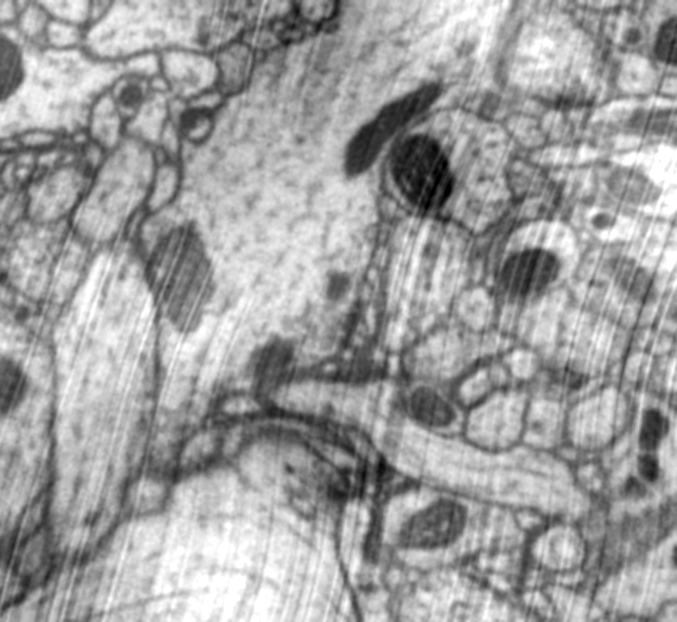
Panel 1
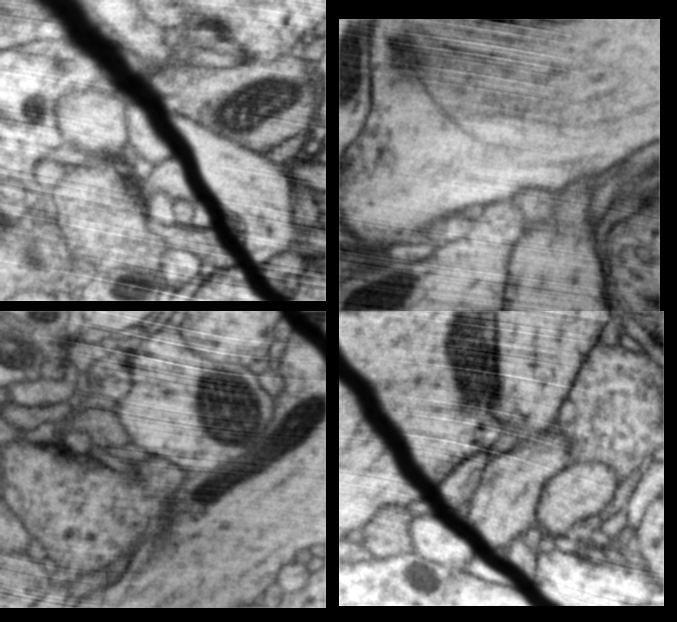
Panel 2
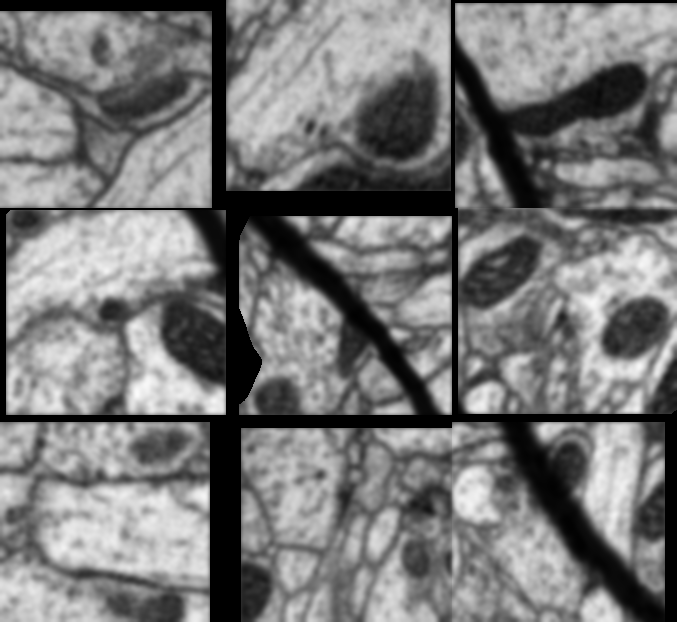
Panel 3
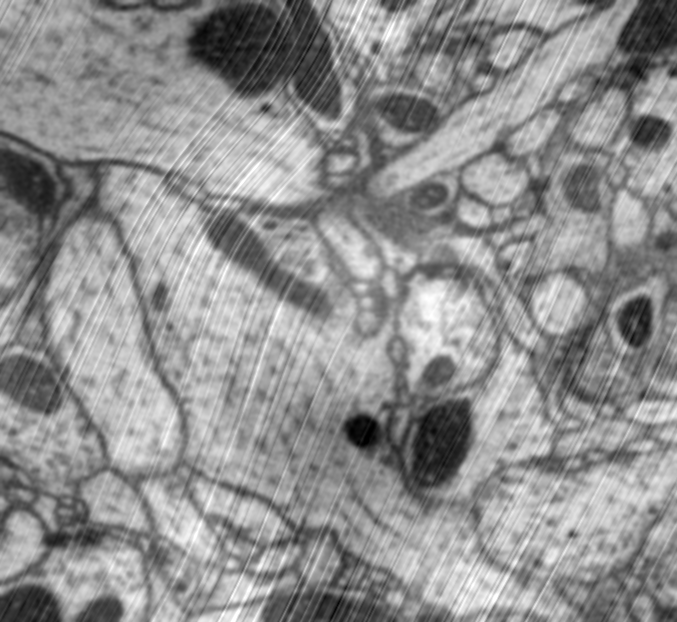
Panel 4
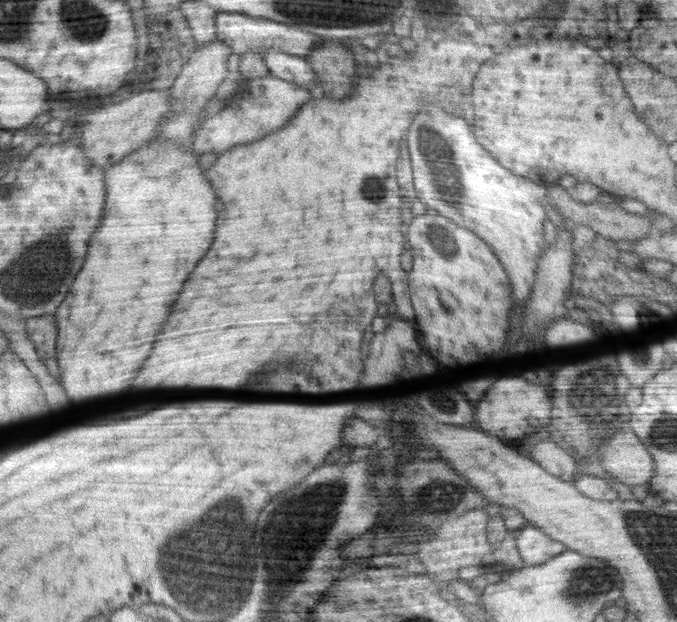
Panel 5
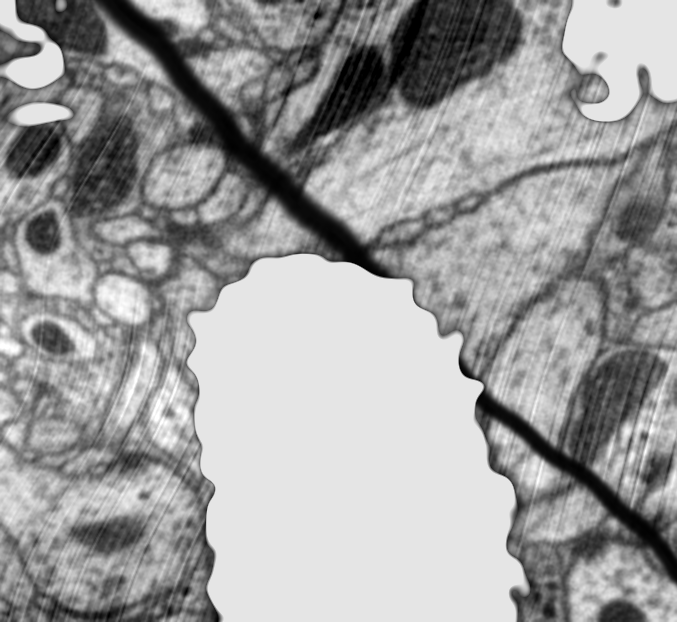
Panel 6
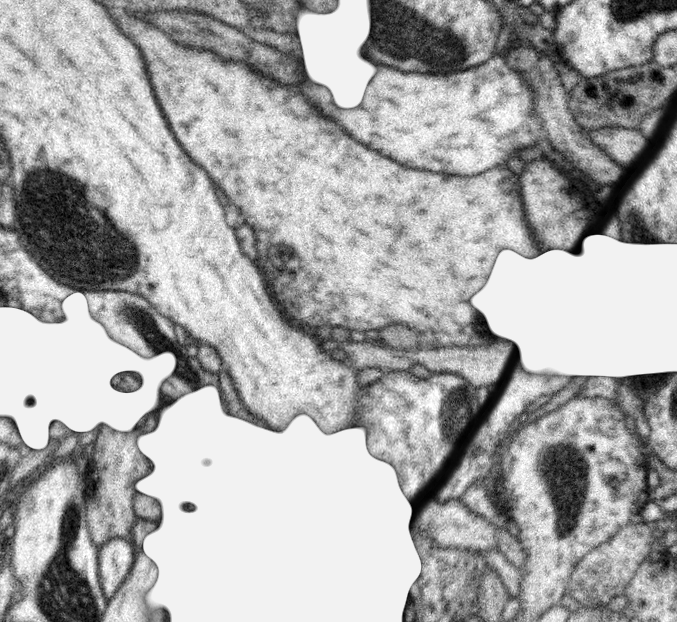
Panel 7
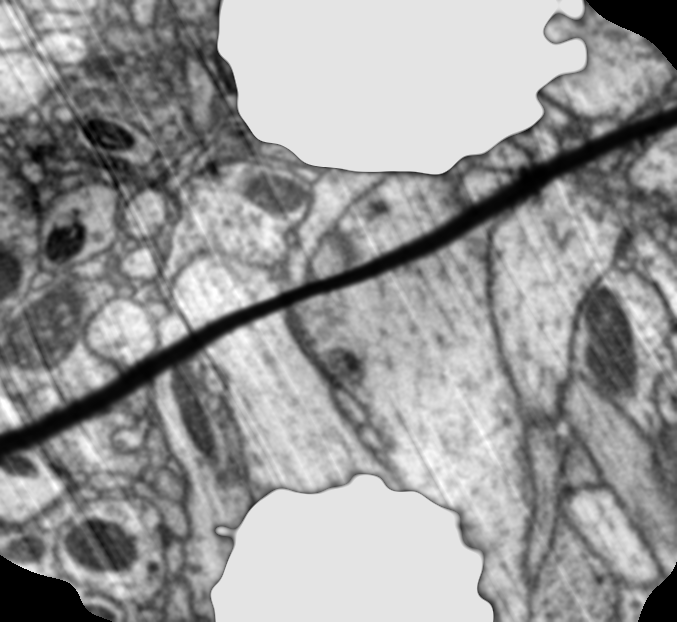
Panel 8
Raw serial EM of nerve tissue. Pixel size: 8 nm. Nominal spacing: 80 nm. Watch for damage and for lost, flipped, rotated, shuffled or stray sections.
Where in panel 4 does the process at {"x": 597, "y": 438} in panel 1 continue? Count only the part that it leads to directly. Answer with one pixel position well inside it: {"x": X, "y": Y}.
{"x": 593, "y": 127}

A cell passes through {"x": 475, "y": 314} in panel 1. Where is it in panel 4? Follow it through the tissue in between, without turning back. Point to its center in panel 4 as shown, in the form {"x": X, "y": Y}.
{"x": 513, "y": 258}

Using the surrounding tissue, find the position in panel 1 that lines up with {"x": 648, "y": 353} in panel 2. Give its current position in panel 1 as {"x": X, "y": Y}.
{"x": 13, "y": 304}

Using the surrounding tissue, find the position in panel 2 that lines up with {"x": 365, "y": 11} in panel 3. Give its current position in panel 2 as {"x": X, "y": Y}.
{"x": 472, "y": 145}

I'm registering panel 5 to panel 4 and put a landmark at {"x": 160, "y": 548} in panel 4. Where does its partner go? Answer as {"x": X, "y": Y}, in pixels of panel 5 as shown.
{"x": 155, "y": 79}

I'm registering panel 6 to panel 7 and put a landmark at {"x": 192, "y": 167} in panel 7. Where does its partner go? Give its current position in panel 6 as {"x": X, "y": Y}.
{"x": 495, "y": 181}

